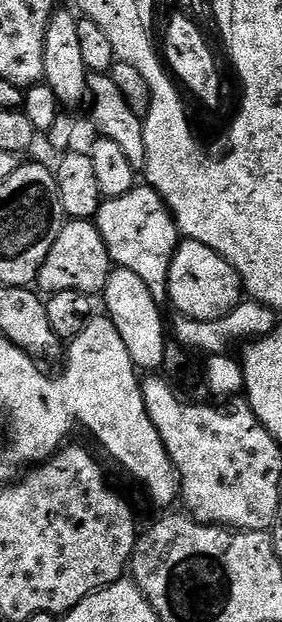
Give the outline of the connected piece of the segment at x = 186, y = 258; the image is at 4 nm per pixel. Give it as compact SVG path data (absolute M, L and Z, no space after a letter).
M180 241L169 268L167 297L170 305L175 305L182 317L196 318L202 322L224 318L239 306L244 294L239 273L220 254L213 252L213 248L205 248L205 244L196 242Z

